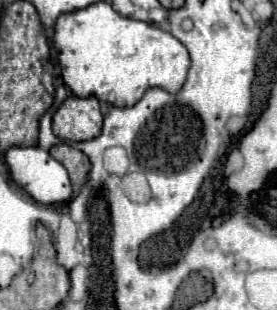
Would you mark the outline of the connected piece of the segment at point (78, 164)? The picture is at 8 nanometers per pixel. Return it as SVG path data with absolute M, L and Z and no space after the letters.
M72 149L72 157L58 157L58 161L68 169L68 175L70 175L70 181L72 181L74 195L78 195L80 189L84 187L86 179L88 179L90 159L88 159L82 151Z

